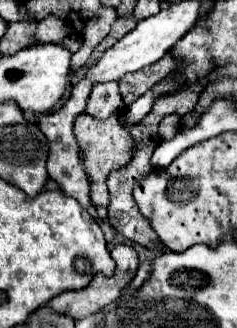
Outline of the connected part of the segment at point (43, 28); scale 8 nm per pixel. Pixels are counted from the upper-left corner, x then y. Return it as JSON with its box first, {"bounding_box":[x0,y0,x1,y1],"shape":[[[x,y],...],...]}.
{"bounding_box":[37,18,65,42],"shape":[[[45,18],[39,22],[37,26],[37,40],[41,42],[61,42],[65,38],[65,20],[59,20],[59,18]]]}

